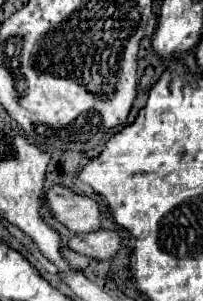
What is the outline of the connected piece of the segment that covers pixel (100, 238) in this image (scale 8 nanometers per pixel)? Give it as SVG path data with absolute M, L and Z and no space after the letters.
M112 230L74 234L68 240L68 248L94 260L110 260L120 250L120 236Z

